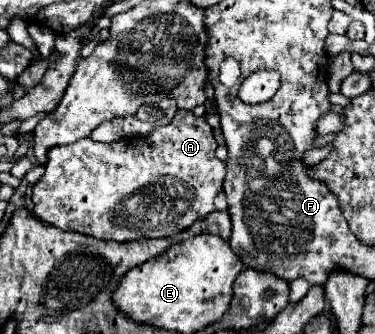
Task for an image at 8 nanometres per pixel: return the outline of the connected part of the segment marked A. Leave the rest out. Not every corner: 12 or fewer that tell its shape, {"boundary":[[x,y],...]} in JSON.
{"boundary":[[211,126],[53,148],[33,214],[97,240],[215,210]]}

